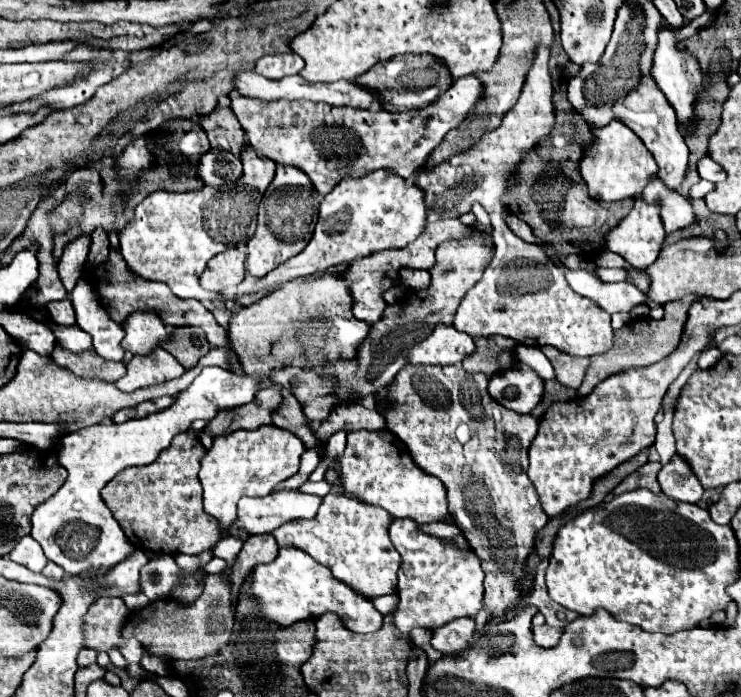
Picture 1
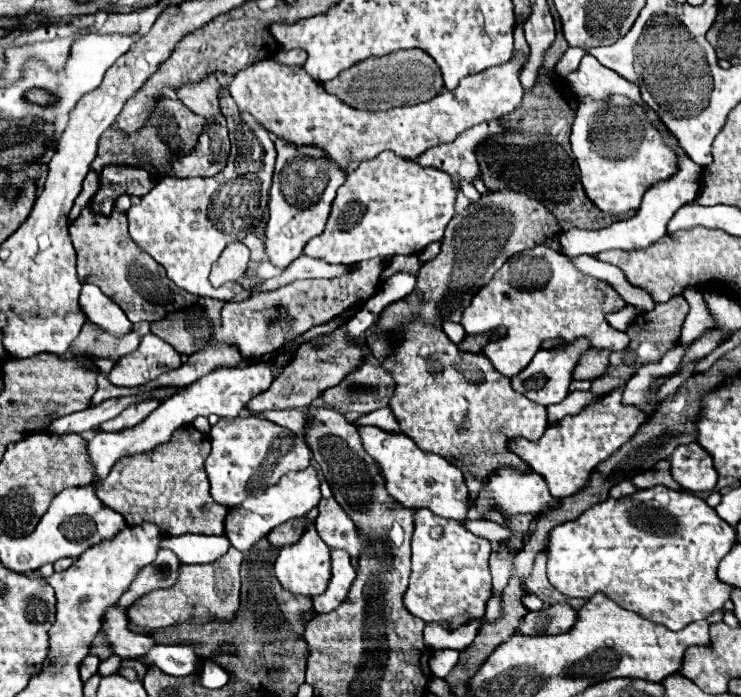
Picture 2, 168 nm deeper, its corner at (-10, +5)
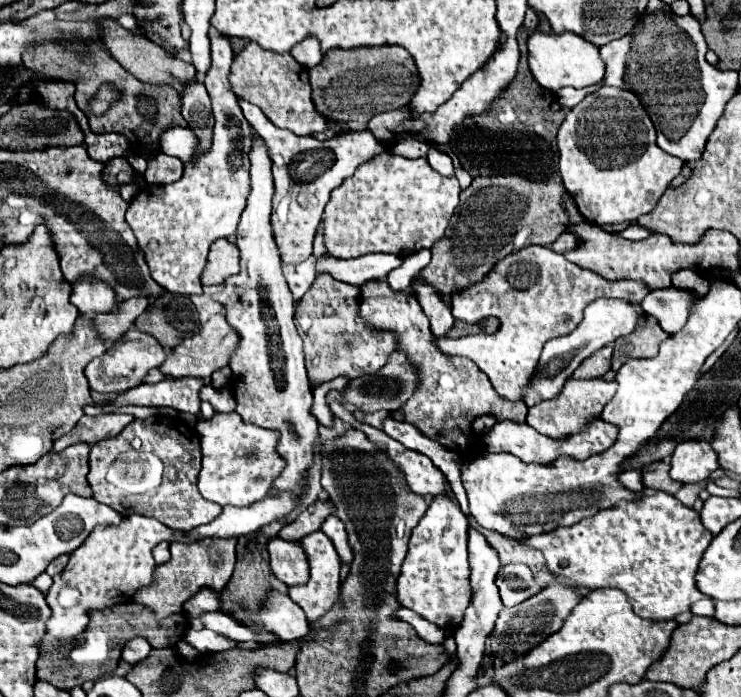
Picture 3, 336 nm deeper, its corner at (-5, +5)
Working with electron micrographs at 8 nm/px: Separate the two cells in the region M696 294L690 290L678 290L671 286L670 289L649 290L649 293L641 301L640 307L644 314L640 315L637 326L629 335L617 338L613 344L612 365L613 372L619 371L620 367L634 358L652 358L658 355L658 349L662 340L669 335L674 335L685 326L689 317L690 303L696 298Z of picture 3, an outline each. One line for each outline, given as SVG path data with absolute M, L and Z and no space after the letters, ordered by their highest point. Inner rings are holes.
M673 286L670 289L649 290L640 307L644 314L657 319L668 335L674 335L685 326L690 314L690 303L696 296L690 290L678 290Z
M641 314L633 332L614 342L611 370L619 371L628 359L655 357L658 355L660 343L667 337L667 331L660 327L657 319Z

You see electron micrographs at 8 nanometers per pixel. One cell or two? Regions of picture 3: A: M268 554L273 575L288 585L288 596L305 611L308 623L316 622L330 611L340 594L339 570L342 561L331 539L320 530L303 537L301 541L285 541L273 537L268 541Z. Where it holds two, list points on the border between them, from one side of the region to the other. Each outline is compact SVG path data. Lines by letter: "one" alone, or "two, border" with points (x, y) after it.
A: two, border (300, 541), (305, 556), (308, 559), (309, 577), (306, 582), (288, 586)

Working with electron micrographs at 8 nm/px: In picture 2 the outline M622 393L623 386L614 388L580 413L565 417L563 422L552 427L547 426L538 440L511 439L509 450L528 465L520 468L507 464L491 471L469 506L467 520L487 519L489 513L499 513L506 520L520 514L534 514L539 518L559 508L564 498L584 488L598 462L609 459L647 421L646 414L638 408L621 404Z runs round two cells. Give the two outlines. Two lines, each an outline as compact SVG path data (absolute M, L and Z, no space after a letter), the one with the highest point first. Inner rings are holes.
M623 386L614 388L580 413L565 417L563 422L552 427L547 426L538 440L530 441L524 437L511 439L509 450L542 475L552 497L563 500L575 495L586 486L590 472L598 462L609 459L647 421L646 414L638 408L621 404L622 393Z
M507 464L507 466L495 468L490 472L490 476L487 476L483 487L469 506L467 520L487 519L489 513L499 513L506 520L520 514L534 514L539 518L559 506L562 506L562 500L552 497L542 475L529 465L520 468Z

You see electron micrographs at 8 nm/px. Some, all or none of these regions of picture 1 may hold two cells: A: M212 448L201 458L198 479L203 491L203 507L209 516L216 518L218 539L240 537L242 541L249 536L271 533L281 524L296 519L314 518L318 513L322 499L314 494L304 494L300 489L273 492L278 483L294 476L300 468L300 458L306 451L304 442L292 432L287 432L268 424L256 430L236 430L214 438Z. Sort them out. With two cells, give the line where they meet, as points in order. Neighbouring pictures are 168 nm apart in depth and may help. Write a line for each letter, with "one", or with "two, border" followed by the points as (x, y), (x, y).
A: two, border (273, 492), (263, 496), (243, 496), (237, 502), (237, 514), (230, 528), (231, 534)

